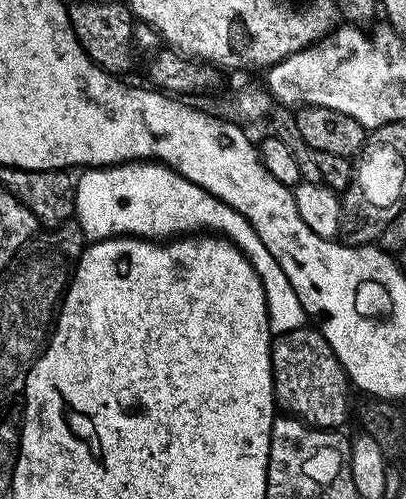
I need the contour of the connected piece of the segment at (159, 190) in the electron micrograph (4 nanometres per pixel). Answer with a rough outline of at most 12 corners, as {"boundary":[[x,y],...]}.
{"boundary":[[156,161],[85,169],[86,240],[212,233],[251,261],[274,336],[306,326],[287,273],[231,205]]}

